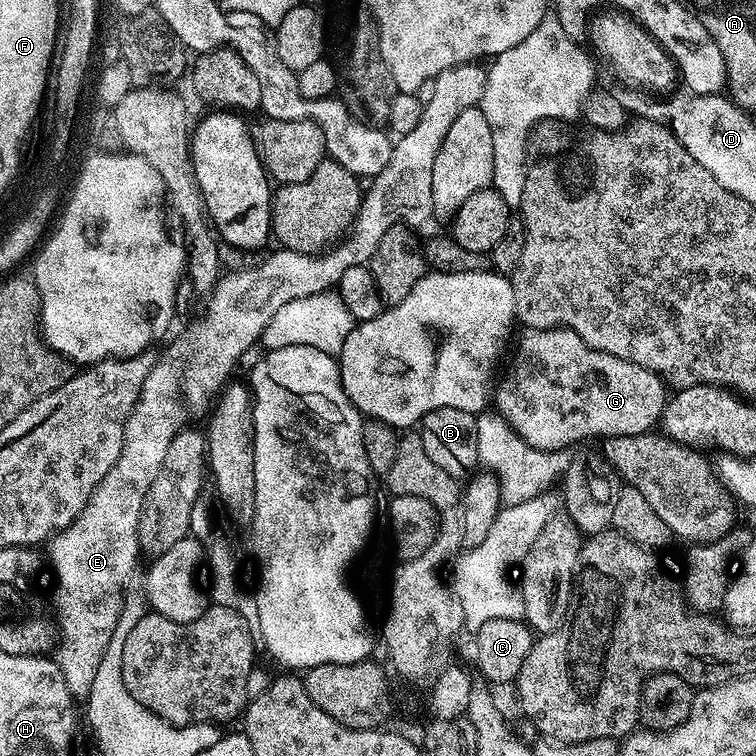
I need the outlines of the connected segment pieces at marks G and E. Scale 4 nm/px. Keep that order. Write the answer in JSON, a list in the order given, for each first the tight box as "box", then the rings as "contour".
[{"box":[494,328,666,452],"contour":[[[530,328],[523,334],[504,381],[495,385],[494,404],[496,400],[495,411],[531,448],[559,452],[591,436],[609,438],[651,433],[661,423],[666,385],[657,373],[614,358],[614,354],[594,350],[569,328]]]},{"box":[47,62,488,698],"contour":[[[476,62],[459,64],[431,81],[432,93],[429,94],[428,100],[426,96],[418,126],[414,126],[410,134],[399,137],[393,143],[390,162],[386,162],[386,170],[371,177],[369,184],[372,185],[369,188],[367,185],[358,214],[343,239],[333,243],[331,247],[319,254],[275,250],[276,252],[270,253],[261,264],[257,263],[250,269],[229,271],[221,275],[210,289],[208,297],[212,297],[204,308],[204,317],[201,320],[193,319],[191,321],[193,324],[157,359],[154,370],[150,370],[142,386],[138,402],[132,407],[132,413],[128,416],[124,427],[124,445],[118,454],[118,462],[114,462],[106,478],[100,480],[100,485],[92,493],[92,497],[86,502],[78,518],[74,518],[74,522],[70,522],[70,526],[66,526],[63,532],[58,532],[51,537],[47,545],[48,556],[52,559],[52,572],[56,575],[56,585],[52,588],[52,608],[56,611],[54,624],[59,635],[60,632],[64,635],[60,640],[60,649],[54,653],[54,659],[73,697],[86,698],[90,694],[90,686],[94,683],[98,662],[102,662],[106,642],[110,642],[110,634],[118,622],[118,614],[122,614],[126,591],[124,583],[127,582],[128,575],[136,564],[136,556],[138,557],[140,552],[136,531],[143,498],[146,497],[150,482],[161,467],[162,458],[165,457],[170,442],[173,442],[174,436],[184,430],[189,423],[187,422],[188,412],[192,416],[205,415],[210,404],[208,391],[211,390],[212,384],[224,386],[229,383],[228,375],[235,370],[236,360],[242,359],[252,347],[257,347],[270,318],[274,318],[274,314],[278,314],[278,310],[282,310],[286,302],[335,289],[340,283],[342,274],[346,274],[350,266],[365,266],[371,261],[378,250],[378,242],[382,242],[386,230],[403,224],[417,226],[416,224],[424,224],[427,220],[433,219],[434,158],[438,158],[438,150],[446,134],[450,134],[450,128],[454,126],[462,110],[470,110],[479,105],[488,77],[487,71],[483,67],[479,68],[480,66]]]}]

